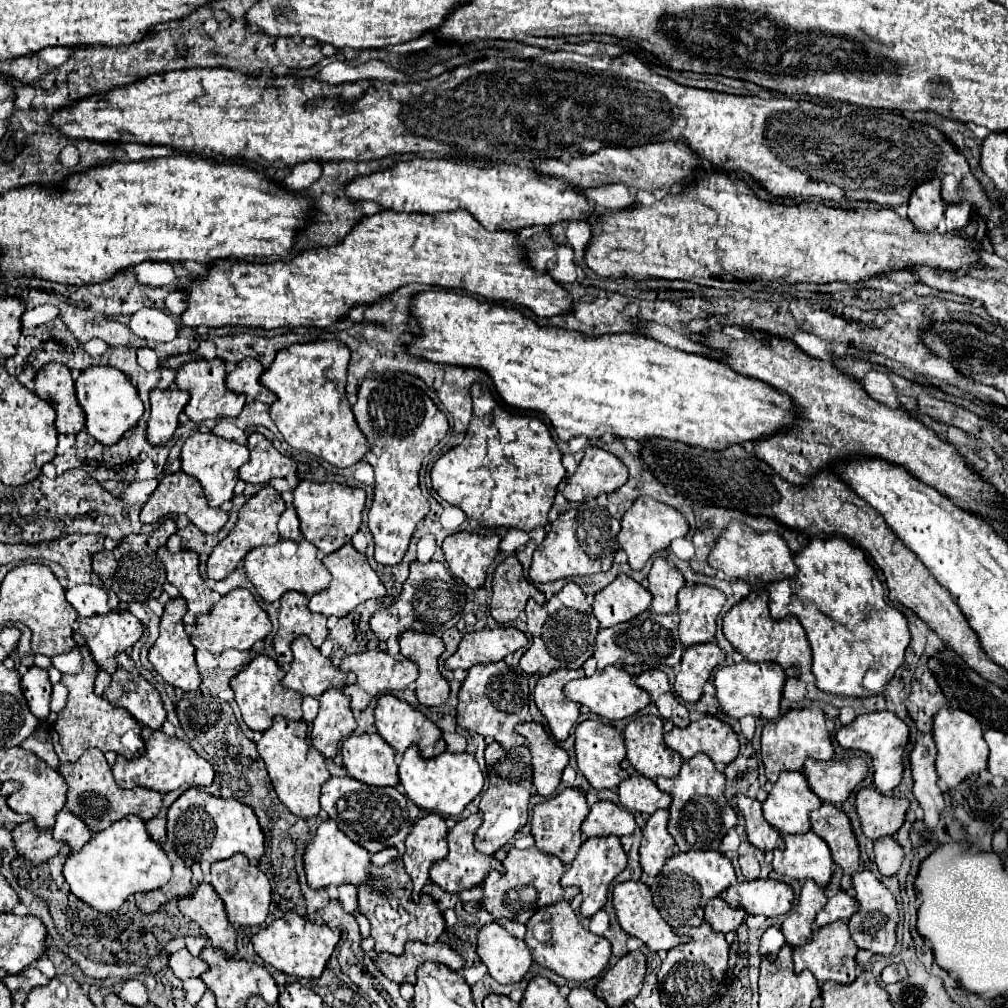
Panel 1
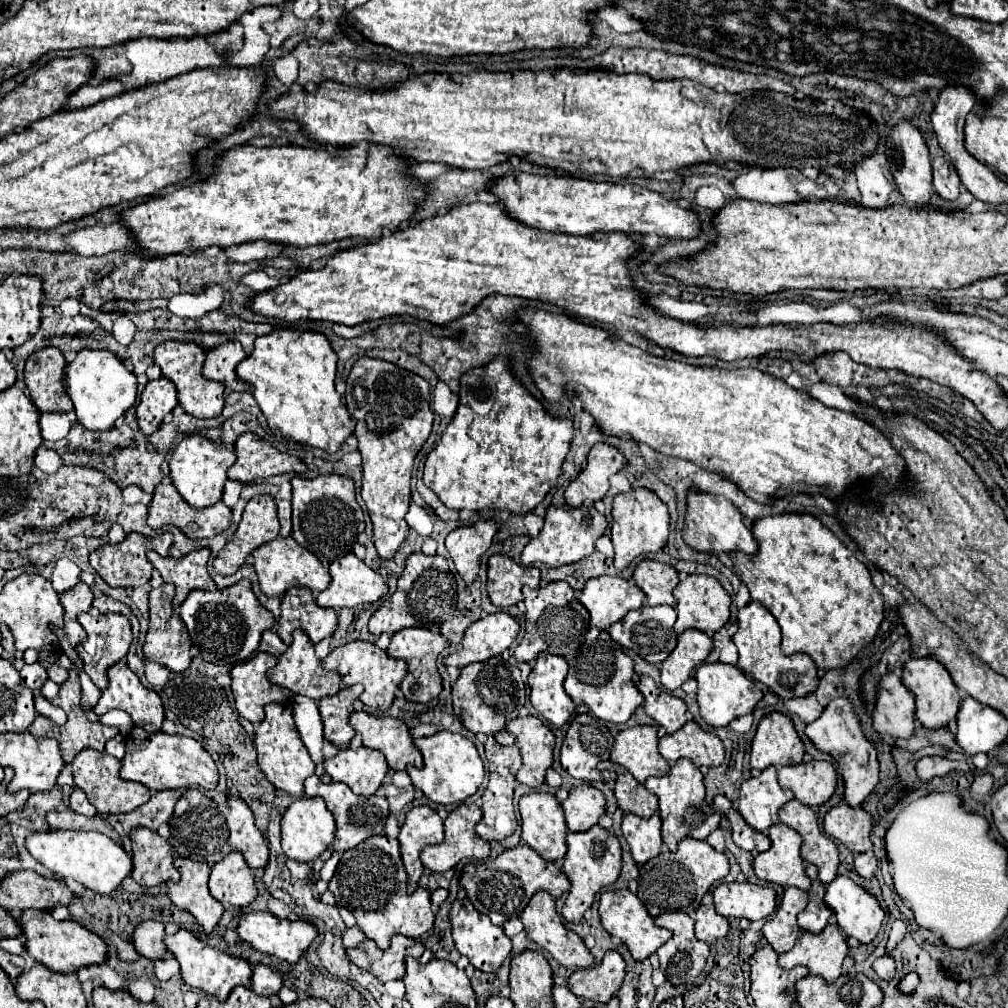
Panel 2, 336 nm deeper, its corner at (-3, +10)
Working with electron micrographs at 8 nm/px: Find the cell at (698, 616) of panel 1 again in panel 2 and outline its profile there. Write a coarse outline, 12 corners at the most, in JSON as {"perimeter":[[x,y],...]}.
{"perimeter":[[709,575],[673,589],[675,633],[713,635],[729,621],[731,597]]}

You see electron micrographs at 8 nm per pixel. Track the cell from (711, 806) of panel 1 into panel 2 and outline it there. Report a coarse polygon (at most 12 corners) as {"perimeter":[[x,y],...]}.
{"perimeter":[[689,759],[643,785],[659,799],[669,851],[705,839],[721,813],[707,807],[703,775]]}

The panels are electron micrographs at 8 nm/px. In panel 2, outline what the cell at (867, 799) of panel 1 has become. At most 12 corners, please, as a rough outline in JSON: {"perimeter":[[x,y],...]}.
{"perimeter":[[831,807],[823,831],[851,853],[871,851],[871,815]]}

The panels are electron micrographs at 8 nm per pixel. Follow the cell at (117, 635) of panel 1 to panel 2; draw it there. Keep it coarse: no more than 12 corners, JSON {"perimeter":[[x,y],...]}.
{"perimeter":[[77,615],[87,639],[77,647],[97,689],[131,645],[123,615]]}

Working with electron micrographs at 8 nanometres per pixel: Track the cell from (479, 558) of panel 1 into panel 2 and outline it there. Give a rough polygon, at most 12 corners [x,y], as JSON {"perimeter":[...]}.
{"perimeter":[[477,521],[451,531],[445,547],[467,585],[479,573],[497,523]]}

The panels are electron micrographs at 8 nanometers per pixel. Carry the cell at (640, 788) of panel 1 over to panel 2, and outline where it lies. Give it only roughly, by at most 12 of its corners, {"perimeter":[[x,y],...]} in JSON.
{"perimeter":[[611,761],[599,769],[615,771],[615,797],[623,813],[651,817],[653,797],[627,769]]}

